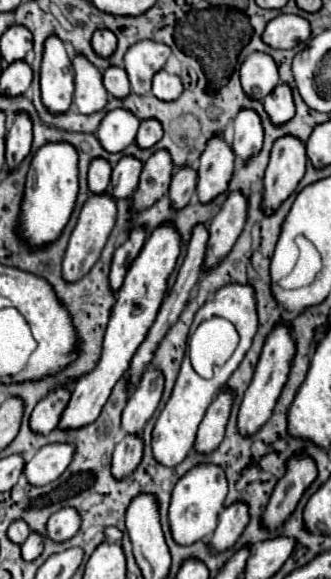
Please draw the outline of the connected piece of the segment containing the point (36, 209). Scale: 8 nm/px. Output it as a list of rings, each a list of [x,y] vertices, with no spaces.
[[[66,141],[42,145],[30,161],[30,171],[26,179],[26,193],[22,201],[22,223],[20,223],[22,239],[40,247],[58,239],[58,235],[62,233],[72,215],[76,195],[78,195],[78,151],[74,149],[74,145]]]

